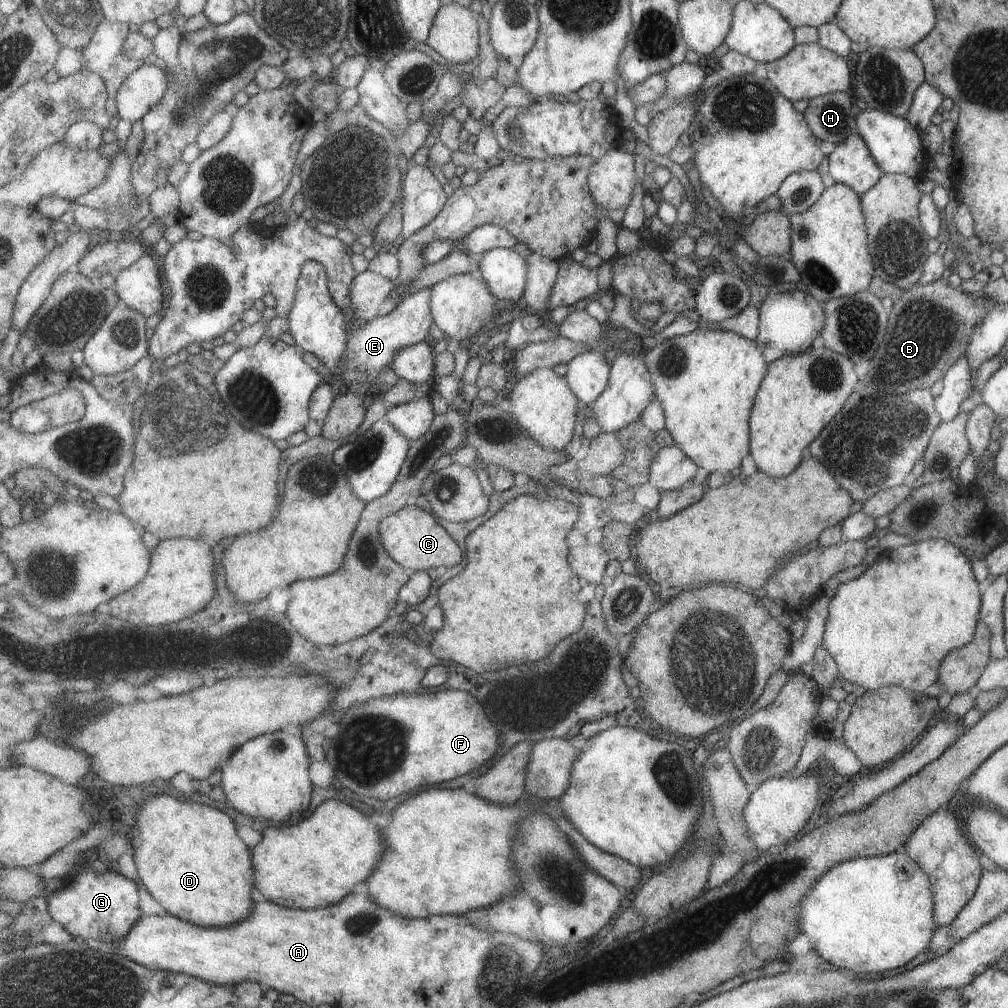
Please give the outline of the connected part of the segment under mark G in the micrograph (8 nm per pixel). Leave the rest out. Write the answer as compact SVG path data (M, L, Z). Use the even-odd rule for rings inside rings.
M107 859L89 862L71 885L53 892L48 899L48 911L53 920L62 924L74 937L95 938L95 946L121 943L144 917L139 898L139 883L113 870Z

